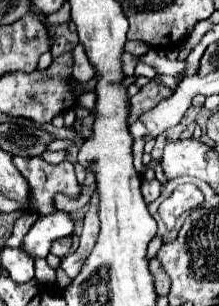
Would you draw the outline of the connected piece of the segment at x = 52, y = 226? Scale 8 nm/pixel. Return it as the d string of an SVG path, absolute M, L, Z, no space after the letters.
M67 213L39 217L35 225L25 233L21 241L21 249L33 259L45 259L49 255L51 243L71 233L73 233L73 221L69 219Z

